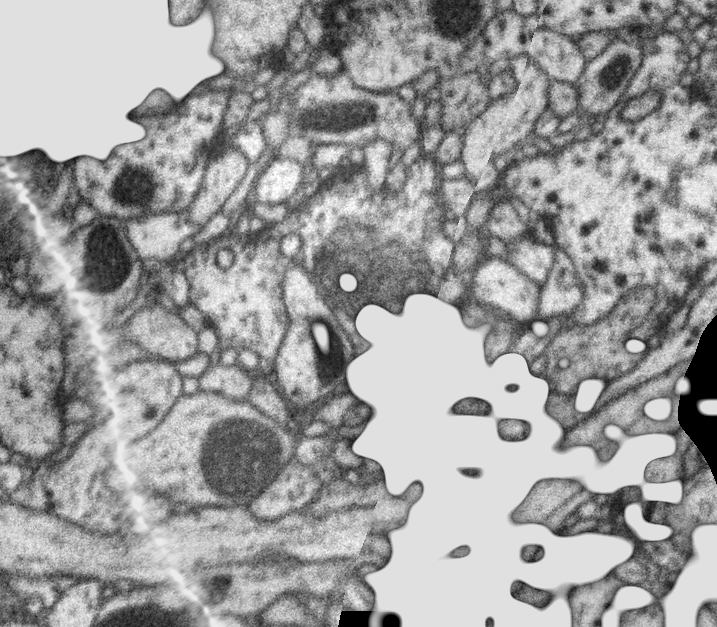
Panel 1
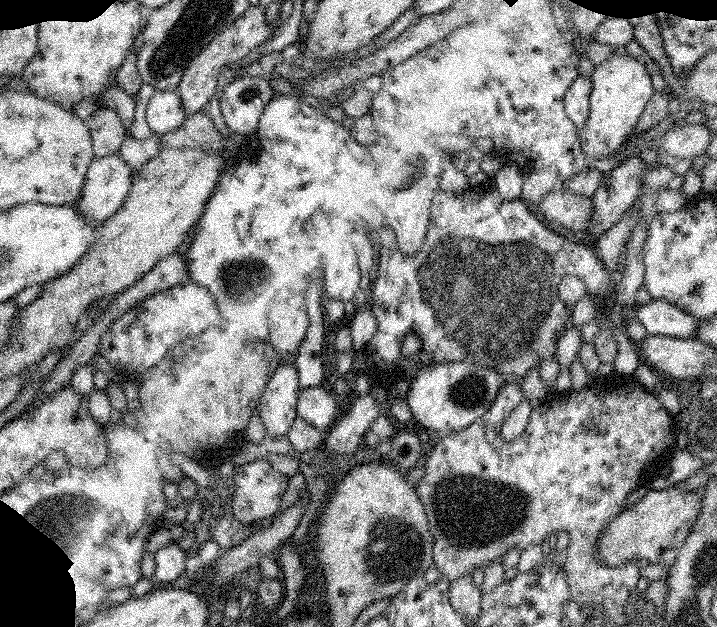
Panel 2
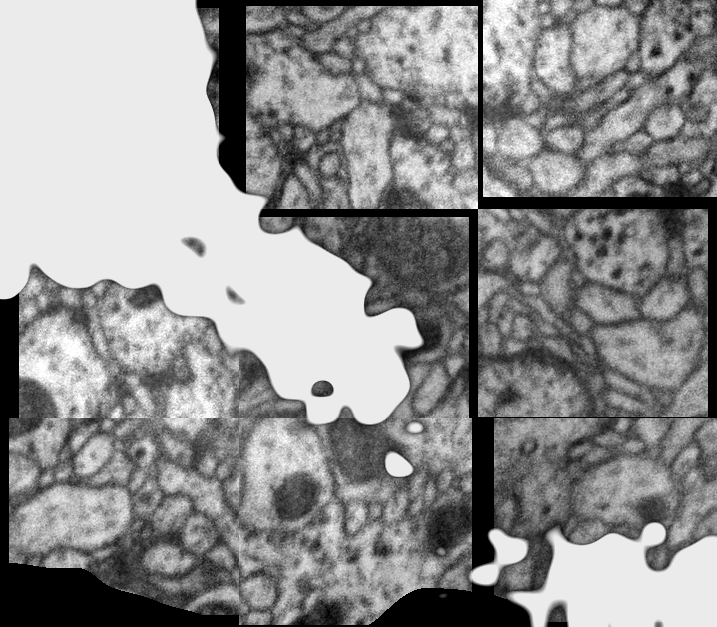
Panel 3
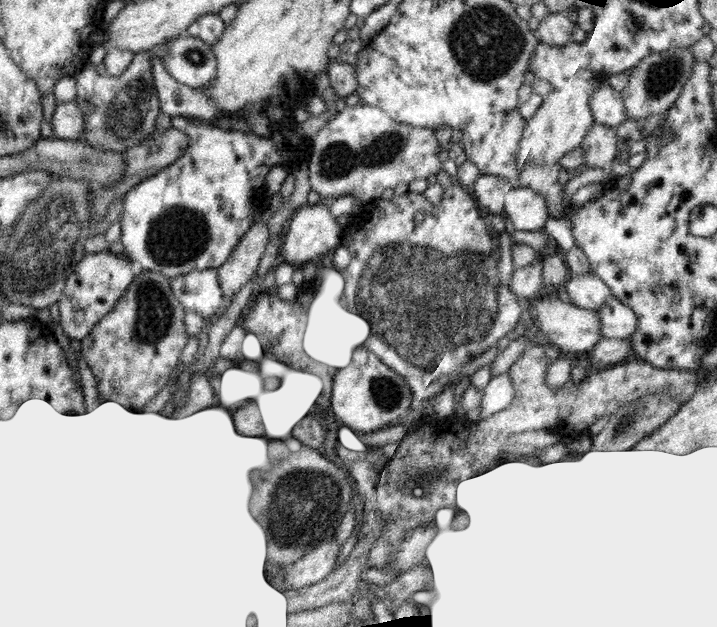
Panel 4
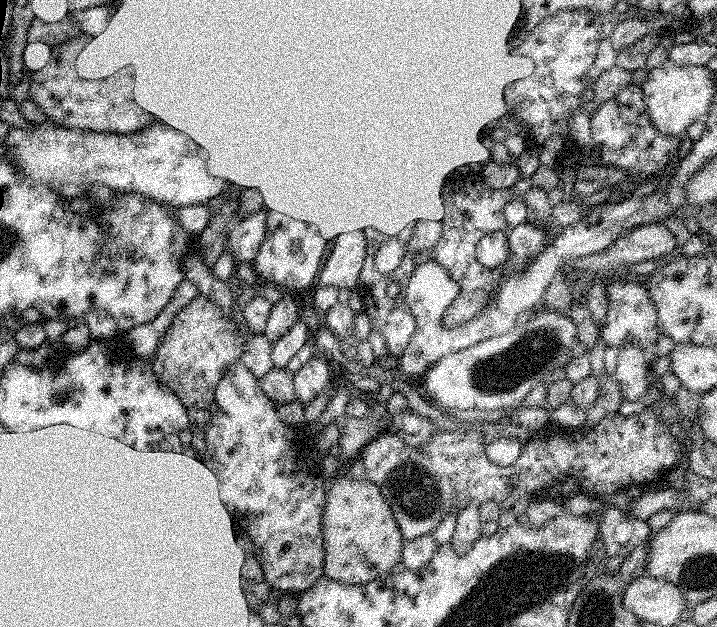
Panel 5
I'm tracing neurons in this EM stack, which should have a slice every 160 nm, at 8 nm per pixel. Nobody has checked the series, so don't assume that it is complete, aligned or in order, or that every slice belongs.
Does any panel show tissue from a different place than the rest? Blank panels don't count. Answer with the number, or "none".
none

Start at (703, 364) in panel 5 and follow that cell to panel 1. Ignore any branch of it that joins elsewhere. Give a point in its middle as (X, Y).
(535, 259)

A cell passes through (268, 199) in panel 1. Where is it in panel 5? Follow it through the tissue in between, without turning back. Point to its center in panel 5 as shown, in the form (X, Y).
(341, 272)

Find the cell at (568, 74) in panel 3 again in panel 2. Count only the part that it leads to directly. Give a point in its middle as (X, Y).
(577, 101)

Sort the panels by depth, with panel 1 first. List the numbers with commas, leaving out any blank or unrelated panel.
1, 4, 2, 3, 5

